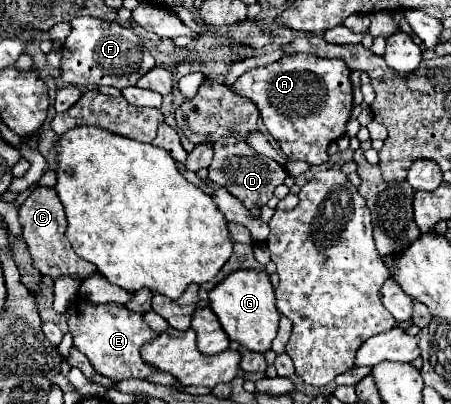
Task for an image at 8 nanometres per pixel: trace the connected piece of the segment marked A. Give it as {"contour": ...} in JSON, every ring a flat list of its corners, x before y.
{"contour":[[306,53,286,55,272,65,248,69,234,81,232,89,260,109,268,133,278,141,290,161,326,163,326,149,344,135,352,111,350,71,342,59,320,59]]}

